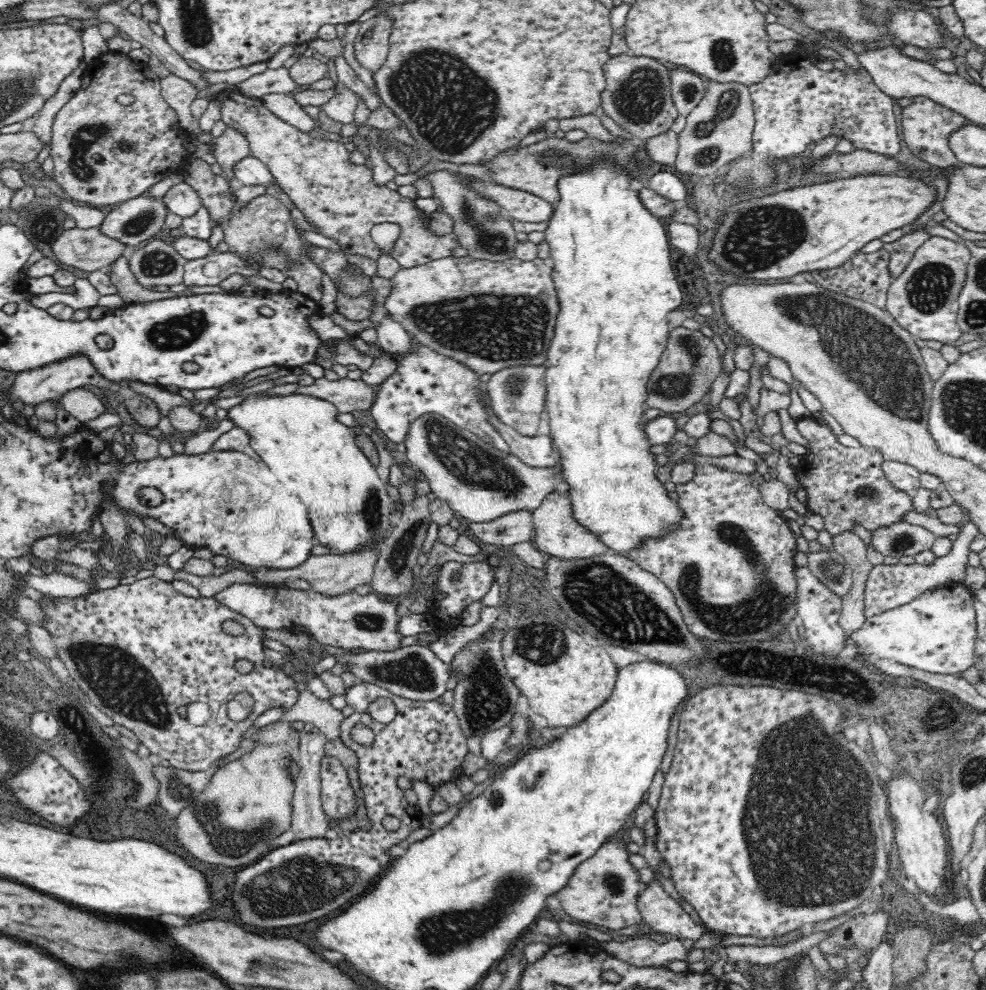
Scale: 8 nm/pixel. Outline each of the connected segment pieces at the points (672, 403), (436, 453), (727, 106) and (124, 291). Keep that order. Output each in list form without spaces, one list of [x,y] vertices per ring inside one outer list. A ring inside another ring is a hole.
[[[671,327],[668,335],[668,340],[664,352],[656,364],[656,368],[650,372],[650,378],[648,378],[646,400],[644,400],[644,408],[658,408],[664,412],[680,412],[687,410],[690,406],[694,406],[696,402],[700,402],[700,399],[704,394],[708,394],[712,388],[712,382],[718,378],[720,374],[721,363],[720,355],[716,345],[712,340],[706,337],[701,331],[690,330],[686,327]]]
[[[428,412],[410,422],[404,438],[405,455],[430,483],[438,499],[444,499],[464,523],[494,520],[514,510],[535,511],[552,493],[568,495],[563,466],[530,466],[450,422]]]
[[[709,81],[705,87],[704,98],[687,116],[685,127],[679,133],[675,161],[678,171],[695,179],[714,174],[746,152],[751,152],[756,122],[749,86],[738,82]]]
[[[123,256],[108,267],[109,272],[111,272],[109,278],[112,284],[120,291],[118,295],[124,298],[128,304],[192,295],[189,292],[175,294],[169,290],[166,292],[153,292],[144,288],[144,286],[138,282],[136,275],[132,272],[129,260]]]

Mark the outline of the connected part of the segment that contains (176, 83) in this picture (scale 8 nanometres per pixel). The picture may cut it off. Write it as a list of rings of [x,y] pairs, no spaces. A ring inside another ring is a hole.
[[[170,74],[160,79],[160,92],[164,101],[176,111],[179,126],[183,132],[192,137],[197,136],[200,133],[198,119],[192,117],[192,113],[190,113],[192,101],[198,98],[196,87],[188,81]]]

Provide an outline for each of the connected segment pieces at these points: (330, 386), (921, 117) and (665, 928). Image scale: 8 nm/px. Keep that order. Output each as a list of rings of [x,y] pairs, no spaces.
[[[324,377],[317,378],[312,385],[300,385],[295,392],[328,400],[328,402],[335,404],[338,412],[342,414],[344,412],[351,413],[354,410],[368,410],[375,398],[372,386],[366,384],[362,379],[352,380],[348,377],[334,381]]]
[[[913,97],[913,103],[902,109],[902,132],[912,154],[941,170],[960,164],[948,145],[948,134],[954,132],[956,128],[960,128],[967,121],[958,112],[942,106],[928,97]]]
[[[649,867],[638,869],[638,879],[646,885],[639,894],[637,907],[643,920],[654,930],[671,934],[675,938],[698,940],[706,930],[704,922],[697,922],[676,900],[664,891],[655,880],[655,872]]]

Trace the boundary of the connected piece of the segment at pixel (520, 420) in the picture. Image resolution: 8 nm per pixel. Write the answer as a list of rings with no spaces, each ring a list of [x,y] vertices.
[[[546,365],[503,368],[495,372],[490,380],[484,384],[491,400],[491,409],[504,424],[514,428],[520,435],[534,437],[538,434],[540,422],[542,422],[542,412],[544,412],[544,401],[547,390],[545,372]]]

